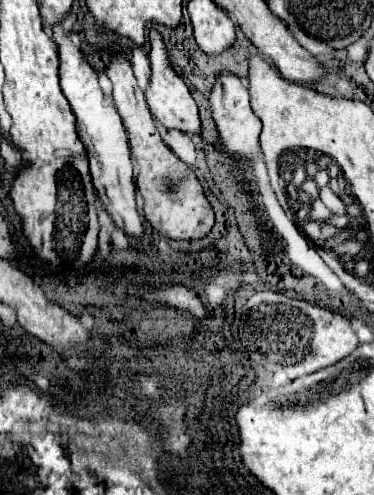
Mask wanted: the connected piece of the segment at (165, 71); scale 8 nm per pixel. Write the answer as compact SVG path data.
M150 31L150 67L152 67L152 75L150 75L150 85L148 85L148 93L146 93L146 101L148 107L152 111L152 115L158 119L158 123L164 129L176 129L182 133L190 133L190 135L200 135L200 117L198 117L198 107L196 101L192 99L186 83L182 81L182 77L178 77L172 67L168 65L168 53L166 47L162 43L162 37L156 31Z

